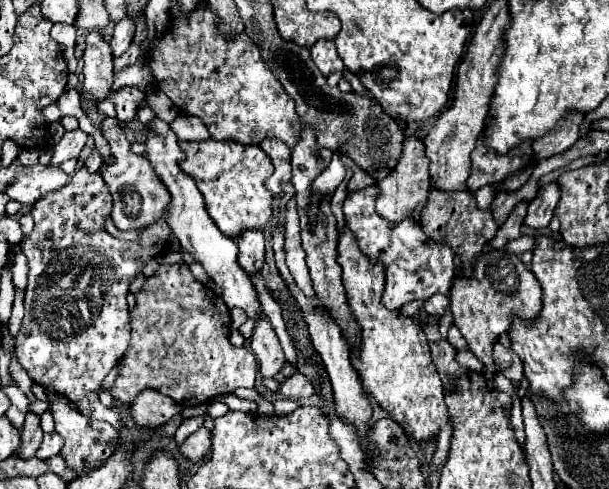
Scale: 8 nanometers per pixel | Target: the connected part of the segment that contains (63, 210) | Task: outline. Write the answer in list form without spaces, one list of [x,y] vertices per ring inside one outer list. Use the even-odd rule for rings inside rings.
[[[86,167],[78,169],[70,183],[62,189],[44,195],[32,209],[34,217],[34,229],[32,233],[24,235],[20,241],[20,249],[28,259],[28,287],[26,287],[26,315],[20,327],[20,333],[16,337],[16,355],[22,367],[28,371],[28,375],[42,387],[54,387],[58,393],[66,395],[72,403],[76,403],[78,411],[90,419],[108,421],[110,425],[118,425],[118,415],[112,408],[108,408],[98,399],[98,391],[102,387],[104,377],[110,373],[110,369],[118,363],[118,359],[124,355],[128,343],[130,343],[130,311],[126,305],[128,285],[136,277],[136,273],[154,259],[160,251],[164,251],[170,227],[162,219],[148,229],[140,231],[140,241],[126,243],[110,237],[104,231],[104,219],[112,211],[112,195],[104,183],[104,179],[96,173],[90,175]],[[90,243],[112,243],[112,249],[104,251],[104,259],[96,259],[88,251]],[[70,271],[80,271],[76,275],[76,283],[72,289],[60,289],[58,279]]]

